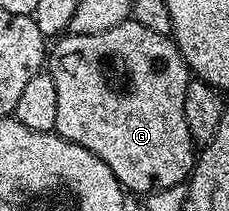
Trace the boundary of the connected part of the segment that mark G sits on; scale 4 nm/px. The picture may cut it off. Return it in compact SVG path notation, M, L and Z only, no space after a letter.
M129 18L124 23L114 26L114 30L102 30L98 34L82 34L81 36L64 34L53 44L56 45L53 48L51 45L50 55L46 60L46 68L47 71L52 73L54 86L58 89L58 118L54 129L57 136L66 138L70 142L90 150L99 160L106 162L106 166L110 166L110 170L116 181L120 183L121 188L129 193L149 194L166 187L178 186L179 183L185 182L191 177L192 170L196 167L198 152L192 142L190 126L186 126L186 86L190 79L190 73L187 62L182 58L176 42L171 36L154 34L154 30L137 24L135 20Z

